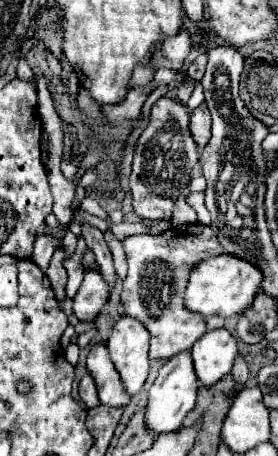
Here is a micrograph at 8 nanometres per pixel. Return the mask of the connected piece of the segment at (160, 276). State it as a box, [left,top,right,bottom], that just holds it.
[122,225,224,359]

